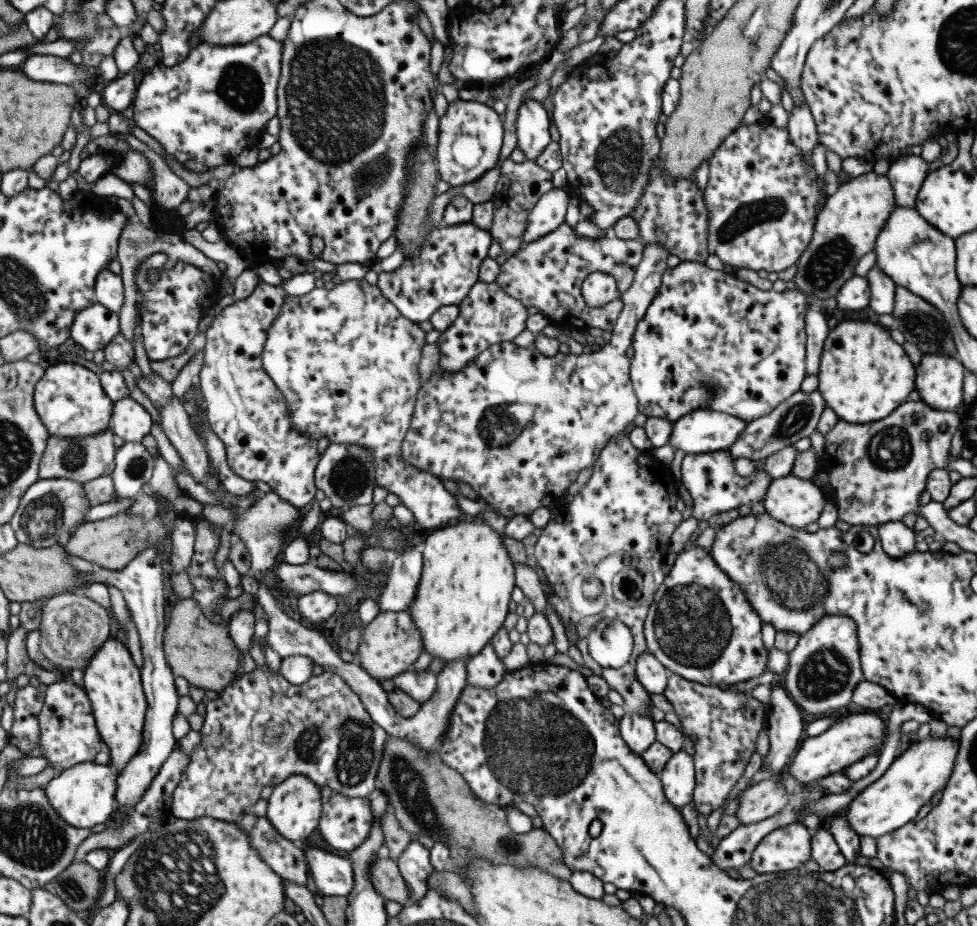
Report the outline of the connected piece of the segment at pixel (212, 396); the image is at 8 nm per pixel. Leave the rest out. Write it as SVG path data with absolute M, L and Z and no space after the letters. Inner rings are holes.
M260 280L250 296L234 301L222 309L204 332L207 344L203 348L203 365L198 381L204 396L207 423L217 438L224 443L225 459L231 472L244 480L262 480L269 484L278 496L295 507L302 507L314 499L316 494L314 474L321 455L318 453L316 440L310 440L310 436L304 436L296 428L292 428L288 416L288 402L284 400L284 394L278 392L279 388L266 372L262 362L268 331L277 320L287 295L282 285L270 285Z

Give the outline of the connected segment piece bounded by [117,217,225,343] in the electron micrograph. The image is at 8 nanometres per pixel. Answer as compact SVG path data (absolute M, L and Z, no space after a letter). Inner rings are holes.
M127 218L127 223L123 226L117 250L117 259L121 264L121 274L123 278L123 287L125 290L125 299L121 309L119 310L119 329L126 340L131 343L135 340L135 334L138 331L136 326L136 316L137 316L137 302L138 293L135 285L136 270L140 263L145 260L146 257L150 258L151 254L156 254L161 252L167 254L170 260L183 260L192 264L192 266L197 266L201 268L204 272L210 275L221 276L225 273L218 269L217 262L215 260L210 260L203 252L200 252L197 248L194 248L192 244L188 244L183 240L183 236L176 233L163 233L155 229L149 229L146 225L143 225L136 218Z

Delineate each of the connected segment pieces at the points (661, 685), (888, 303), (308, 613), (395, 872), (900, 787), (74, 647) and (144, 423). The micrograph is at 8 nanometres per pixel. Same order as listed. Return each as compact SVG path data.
M649 652L638 655L636 679L650 694L663 694L667 687L669 671Z
M874 265L865 276L870 287L869 306L876 314L891 314L894 308L895 282Z
M314 591L299 598L298 614L307 626L316 626L336 612L338 603L338 597L327 592Z
M375 858L370 867L370 882L374 890L385 901L394 901L401 905L409 905L410 888L402 878L397 861L390 858Z
M949 736L928 737L909 743L908 748L894 759L886 772L862 790L842 812L849 827L859 836L877 839L908 824L932 795L948 784L958 751L959 741Z
M62 592L50 597L41 610L40 652L55 666L85 671L89 660L102 643L115 633L109 625L109 613L104 607L83 594Z
M123 397L113 404L110 428L126 443L141 443L152 430L151 415L131 397Z

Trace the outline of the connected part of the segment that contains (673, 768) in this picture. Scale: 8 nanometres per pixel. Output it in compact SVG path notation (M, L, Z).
M684 749L673 753L658 774L666 798L676 807L682 808L693 801L695 766L693 755Z

